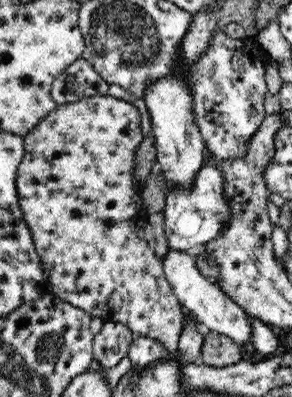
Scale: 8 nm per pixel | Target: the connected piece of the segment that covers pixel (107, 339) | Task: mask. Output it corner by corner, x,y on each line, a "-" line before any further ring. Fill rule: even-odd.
105,322
100,333
94,337
94,364
107,369
120,363
122,357
127,355
134,337
133,331
122,322

